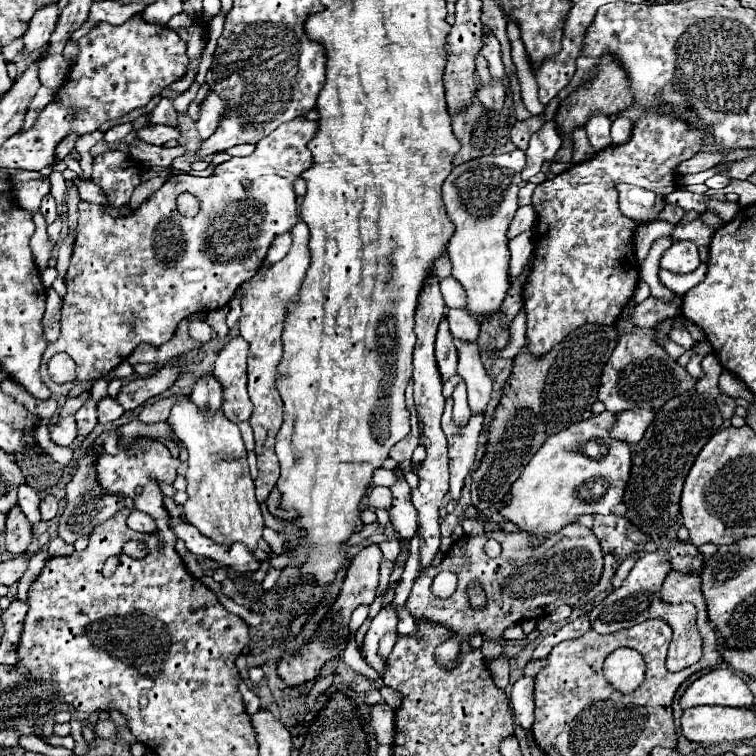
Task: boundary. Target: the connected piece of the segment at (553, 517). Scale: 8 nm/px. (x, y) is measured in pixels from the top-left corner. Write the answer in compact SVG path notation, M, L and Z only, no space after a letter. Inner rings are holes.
M601 412L593 414L587 420L575 422L563 432L551 434L545 444L537 450L537 454L531 458L531 462L525 466L517 482L511 486L513 498L507 506L501 508L501 514L515 522L521 530L537 534L539 540L543 540L549 534L559 532L569 522L575 522L581 514L609 514L615 504L623 500L629 476L631 476L631 446L623 440L611 438L611 428L617 424L615 414Z

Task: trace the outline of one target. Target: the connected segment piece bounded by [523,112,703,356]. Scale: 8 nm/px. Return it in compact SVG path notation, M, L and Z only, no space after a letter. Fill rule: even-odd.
M645 112L633 126L631 140L621 146L609 146L595 154L593 160L583 164L573 164L563 174L555 176L551 182L539 184L533 192L533 206L537 212L537 230L533 232L533 268L523 290L523 304L527 310L527 346L535 356L549 352L555 342L563 340L575 328L585 322L613 324L621 308L633 296L639 280L639 264L633 250L633 228L631 218L623 216L617 204L617 192L613 186L619 183L633 184L645 190L657 190L667 194L675 190L675 168L679 162L689 160L699 152L701 132L691 130L683 120L667 114Z

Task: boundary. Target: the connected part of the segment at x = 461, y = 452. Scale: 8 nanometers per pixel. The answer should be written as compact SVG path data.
M448 398L445 400L441 427L449 442L449 472L451 472L449 494L451 494L451 500L447 504L447 512L453 512L461 498L463 480L471 472L471 466L475 462L477 440L479 440L479 432L483 428L483 414L473 416L469 420L467 428L463 428L463 432L459 432L459 428L453 426L452 399Z

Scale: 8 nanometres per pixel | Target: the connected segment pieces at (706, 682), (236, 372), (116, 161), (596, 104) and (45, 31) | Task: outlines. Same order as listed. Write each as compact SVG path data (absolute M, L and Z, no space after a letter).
M715 668L699 676L695 682L691 682L679 700L681 710L701 706L701 704L751 708L753 696L737 672L729 668Z
M235 336L227 340L215 360L213 376L221 382L225 390L223 414L235 424L247 422L253 414L253 404L247 394L247 352L247 340Z
M109 150L93 160L91 180L105 192L111 206L121 208L129 204L135 186L141 184L141 172L143 166L133 162L127 152Z
M615 60L599 62L599 74L591 82L587 82L583 88L577 88L575 92L571 92L571 96L567 96L557 108L555 122L557 122L563 144L561 144L559 152L555 154L555 162L571 162L571 154L573 154L571 134L577 128L583 128L595 112L601 112L605 116L613 116L615 112L621 112L629 106L631 106L631 92L627 90L627 76L625 76L623 68L619 68L619 64L615 64Z
M51 2L45 8L39 8L35 12L35 16L31 18L29 28L23 36L25 38L25 54L45 48L49 44L51 32L55 30L55 24L59 20L59 12L61 12L61 8L57 2Z

